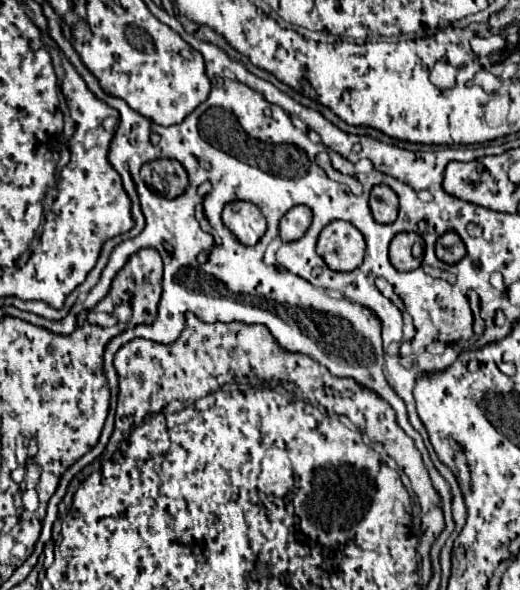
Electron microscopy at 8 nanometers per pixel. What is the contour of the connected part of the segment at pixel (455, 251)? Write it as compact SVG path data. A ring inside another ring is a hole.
M446 233L436 241L436 257L448 265L458 263L466 255L466 247L456 233Z

